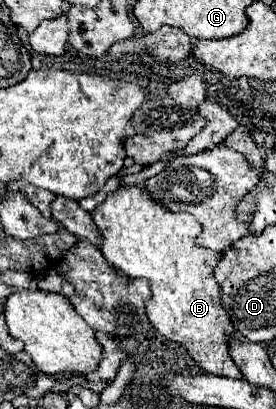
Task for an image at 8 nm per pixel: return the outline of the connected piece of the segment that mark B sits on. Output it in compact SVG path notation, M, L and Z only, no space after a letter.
M120 186L116 192L108 194L102 204L96 206L92 212L92 220L102 232L102 254L104 258L122 270L128 276L134 278L146 278L150 282L152 300L146 304L146 314L152 326L166 338L180 342L186 346L188 354L198 362L198 366L216 376L228 376L228 378L242 378L240 370L232 362L228 354L228 336L236 334L220 298L220 286L214 278L214 268L222 260L218 252L202 248L196 244L196 236L202 232L202 226L188 216L186 212L172 212L166 210L160 202L154 202L150 194L146 194L146 186Z

